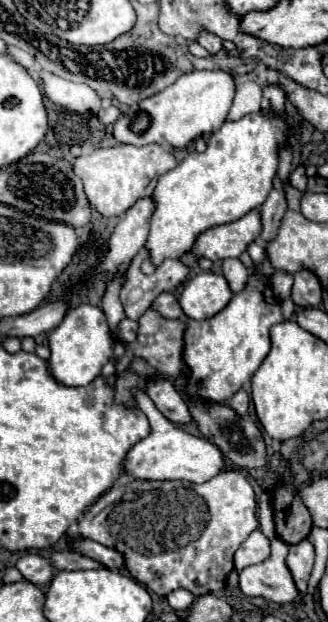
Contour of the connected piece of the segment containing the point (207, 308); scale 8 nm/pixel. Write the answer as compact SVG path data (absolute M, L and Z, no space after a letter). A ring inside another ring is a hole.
M200 272L184 284L180 306L188 318L206 320L218 314L232 298L228 280L222 274Z

